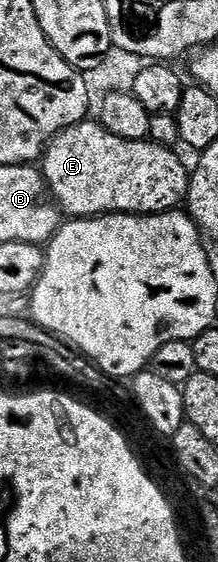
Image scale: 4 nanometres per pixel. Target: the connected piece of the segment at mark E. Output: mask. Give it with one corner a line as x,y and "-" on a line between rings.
86,120
68,126
49,143
43,155
43,173
58,207
73,218
96,218
102,214
164,214
178,209
189,197
191,170
181,163
175,151
168,146
158,146
152,140
136,142
121,138
100,121

